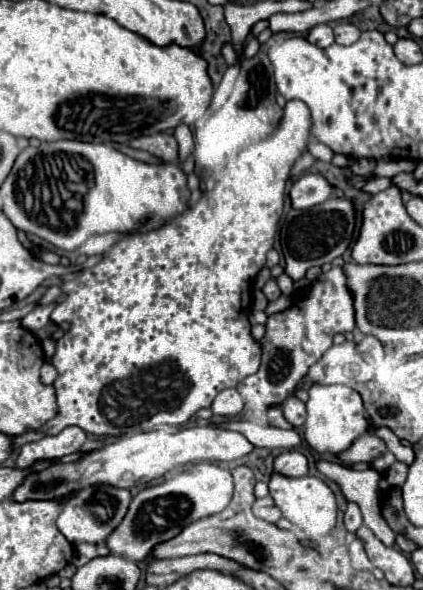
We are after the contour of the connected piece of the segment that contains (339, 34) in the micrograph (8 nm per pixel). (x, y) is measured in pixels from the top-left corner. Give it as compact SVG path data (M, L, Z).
M341 22L335 26L335 42L337 44L343 44L343 46L349 46L353 42L357 42L361 36L359 28L355 28L351 22Z

